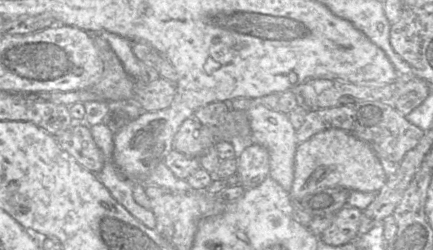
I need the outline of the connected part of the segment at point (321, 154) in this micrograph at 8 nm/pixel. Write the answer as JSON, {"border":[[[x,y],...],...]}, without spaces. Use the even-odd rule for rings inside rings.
{"border":[[[327,128],[298,143],[294,180],[289,194],[298,204],[307,194],[319,188],[344,187],[351,191],[377,193],[387,178],[380,160],[367,142],[343,129]]]}

